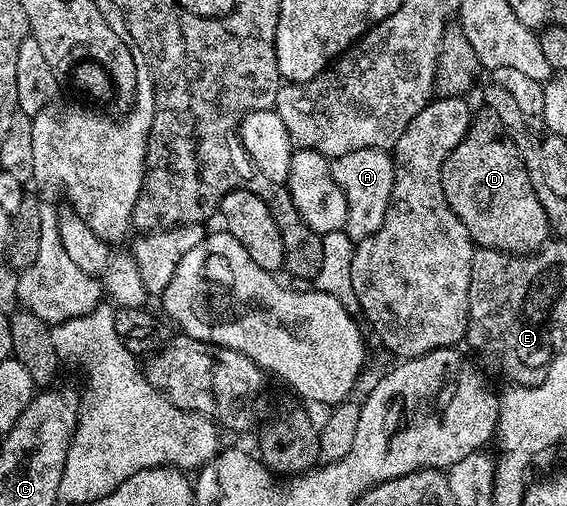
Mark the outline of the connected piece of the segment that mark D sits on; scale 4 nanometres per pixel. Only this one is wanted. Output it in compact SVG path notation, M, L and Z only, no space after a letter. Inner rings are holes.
M481 111L473 116L462 143L458 143L458 147L454 147L454 151L450 151L450 155L442 167L442 191L446 195L446 203L450 203L454 215L458 215L458 219L462 219L473 246L519 255L537 252L550 240L546 213L538 201L534 187L531 186L526 163L522 163L522 155L518 155L518 147L514 147L514 139L510 139L506 127L502 127L502 119L498 119L498 115Z

